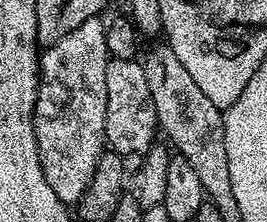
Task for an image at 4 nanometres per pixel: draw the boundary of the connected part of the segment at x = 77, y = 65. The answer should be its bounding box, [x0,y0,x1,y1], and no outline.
[35,17,107,204]

